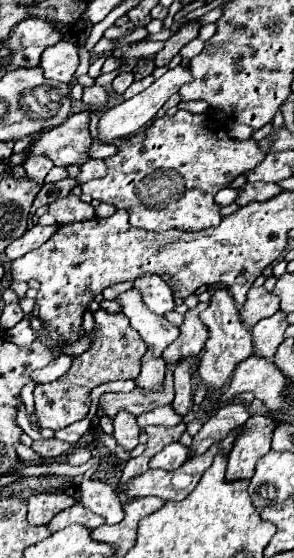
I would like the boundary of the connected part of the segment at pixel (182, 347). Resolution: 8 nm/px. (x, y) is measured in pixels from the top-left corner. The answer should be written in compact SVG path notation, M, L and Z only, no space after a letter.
M198 304L196 308L184 314L184 322L180 326L180 336L162 352L166 364L174 364L184 356L198 356L202 352L202 344L206 342L206 326L200 320L200 312L206 310L208 304Z

